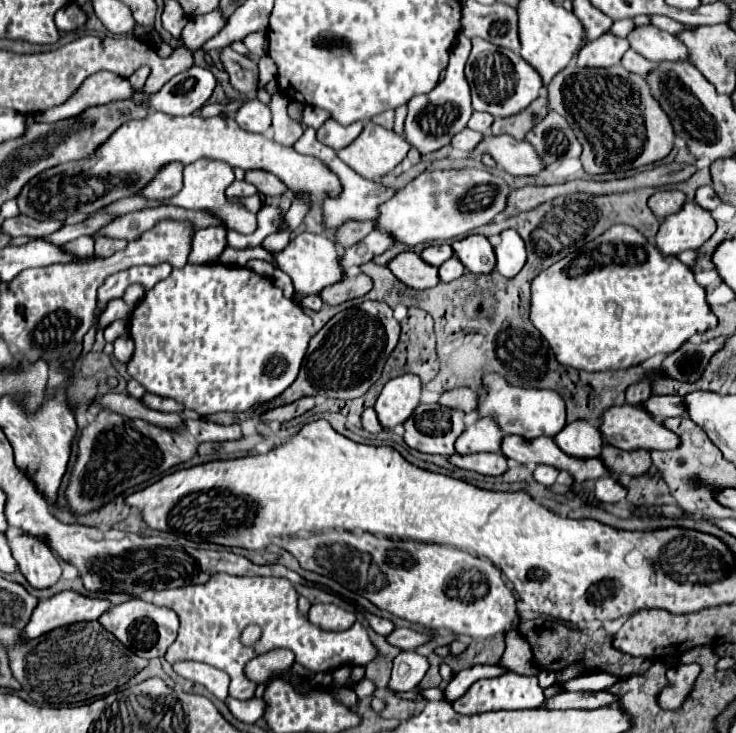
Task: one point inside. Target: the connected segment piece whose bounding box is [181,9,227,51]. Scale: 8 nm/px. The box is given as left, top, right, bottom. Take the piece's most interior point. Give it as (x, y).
(197, 31)

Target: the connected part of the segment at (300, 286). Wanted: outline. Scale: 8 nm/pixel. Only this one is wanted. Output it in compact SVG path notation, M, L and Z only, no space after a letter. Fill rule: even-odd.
M301 233L297 235L283 251L279 253L273 253L275 261L277 261L277 267L281 271L285 271L291 279L293 279L293 285L295 285L295 291L301 295L301 297L307 297L307 295L319 295L325 287L329 285L335 285L339 283L343 277L345 277L345 271L339 263L339 253L337 253L337 247L325 239L323 235L313 235L313 233Z

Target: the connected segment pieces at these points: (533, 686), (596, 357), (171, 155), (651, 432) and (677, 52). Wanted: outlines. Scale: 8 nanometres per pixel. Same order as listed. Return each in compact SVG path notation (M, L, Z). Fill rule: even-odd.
M503 673L501 677L493 677L493 679L479 679L475 681L469 691L457 699L453 703L453 709L457 713L483 713L483 711L497 711L497 709L533 709L539 707L545 701L543 689L539 687L537 677L525 677L525 675L517 675L517 673Z
M615 225L599 239L551 265L531 283L531 323L547 339L555 359L579 371L627 369L657 353L677 351L695 333L717 327L717 317L705 301L705 289L697 285L691 269L677 257L665 257L637 229Z
M149 113L145 119L123 123L109 139L83 161L69 161L51 167L31 179L19 193L19 209L33 219L67 219L75 213L95 213L123 197L131 197L147 187L153 177L167 163L179 161L189 165L201 157L223 159L231 167L245 171L263 169L279 177L293 195L309 195L309 207L323 203L325 195L339 197L341 181L319 159L301 155L293 147L277 143L273 137L249 133L237 125L233 117L201 117L191 113L187 117L173 117L167 113ZM101 177L101 183L97 183Z
M633 405L609 407L601 415L599 431L607 445L619 449L671 449L675 443L675 435L667 431L659 421L651 419L647 411L637 409Z
M653 25L647 27L635 27L627 35L631 49L635 49L639 55L653 63L661 61L683 61L689 63L689 49L671 33L661 31Z

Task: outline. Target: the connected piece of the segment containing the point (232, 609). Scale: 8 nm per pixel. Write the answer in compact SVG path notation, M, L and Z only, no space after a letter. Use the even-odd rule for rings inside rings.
M225 573L213 575L205 585L187 585L179 589L157 591L153 603L169 607L177 613L181 627L175 643L167 649L169 663L181 659L203 661L225 671L231 677L229 695L235 699L251 699L255 685L245 677L243 667L249 659L271 649L291 649L295 661L313 673L333 673L343 665L361 665L375 661L379 649L371 643L367 629L355 621L345 631L325 631L309 623L297 609L297 591L287 579L279 577L233 577ZM247 625L261 627L261 639L255 645L243 645L241 633Z

